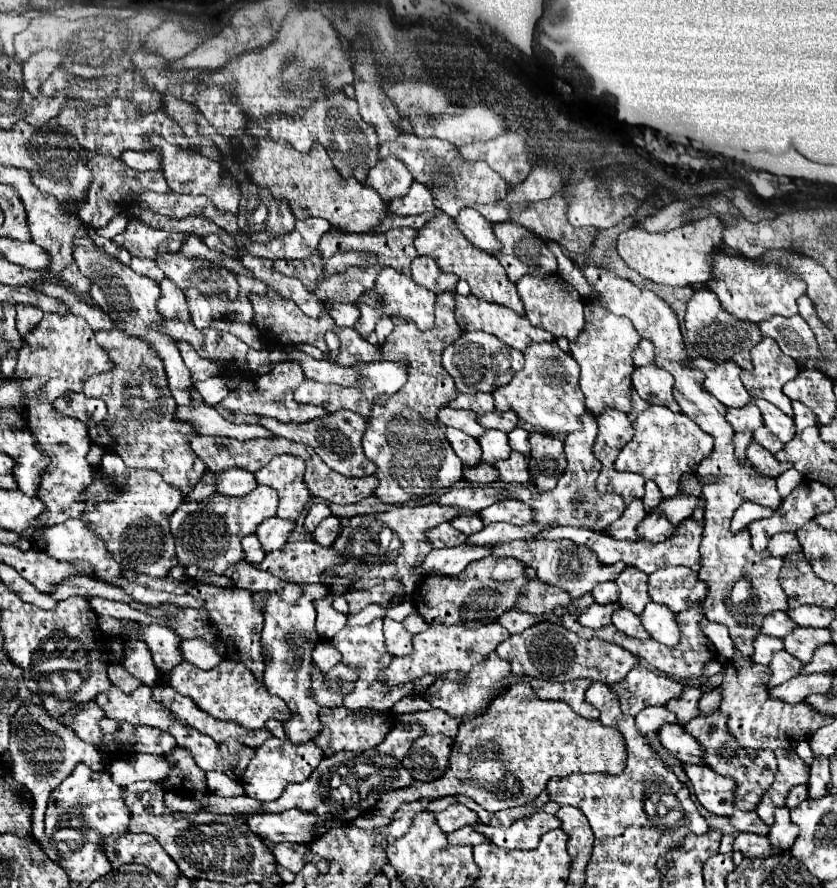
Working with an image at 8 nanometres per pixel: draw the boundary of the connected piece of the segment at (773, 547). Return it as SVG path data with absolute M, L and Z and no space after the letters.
M776 533L768 543L768 551L774 557L782 557L782 555L790 555L790 553L800 551L800 543L796 539L796 533Z

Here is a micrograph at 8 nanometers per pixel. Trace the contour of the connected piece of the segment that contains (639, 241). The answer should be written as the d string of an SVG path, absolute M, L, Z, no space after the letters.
M714 215L686 223L670 233L648 233L640 227L632 227L618 235L616 251L628 267L654 283L674 287L706 283L710 279L710 255L722 243L722 229L724 225Z

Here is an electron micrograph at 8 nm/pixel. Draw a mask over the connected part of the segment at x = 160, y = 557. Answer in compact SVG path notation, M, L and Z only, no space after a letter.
M104 453L102 469L108 473L110 483L116 487L116 499L98 501L88 499L82 519L88 521L98 535L106 541L112 557L130 571L144 573L148 577L166 577L168 571L178 563L174 553L174 539L168 531L170 515L180 507L184 495L176 487L164 483L162 475L152 469L130 469L116 453Z

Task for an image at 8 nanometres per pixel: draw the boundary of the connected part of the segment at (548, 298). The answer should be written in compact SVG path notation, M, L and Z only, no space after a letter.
M552 273L548 277L522 277L518 283L518 295L524 303L526 309L526 317L530 319L532 325L542 327L546 331L550 331L556 339L558 337L566 337L568 341L578 339L580 331L584 331L584 301L578 295L578 291L566 283L560 275Z

